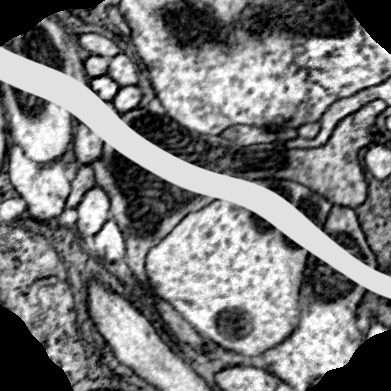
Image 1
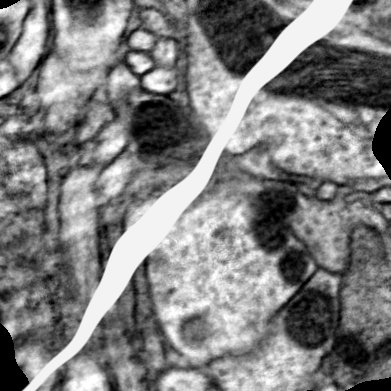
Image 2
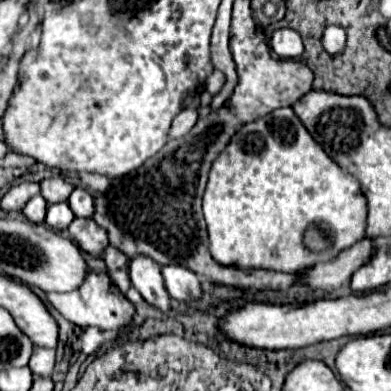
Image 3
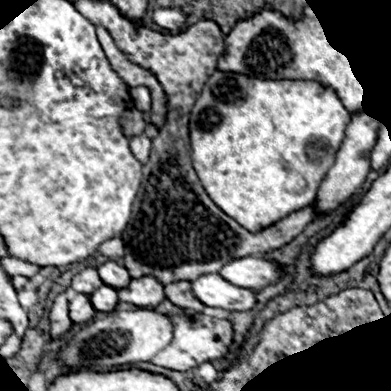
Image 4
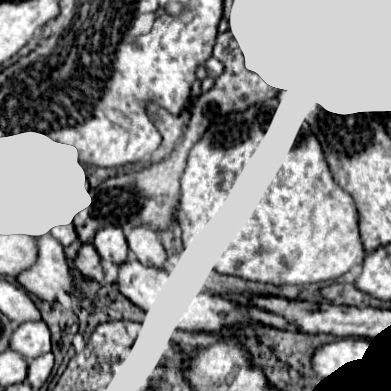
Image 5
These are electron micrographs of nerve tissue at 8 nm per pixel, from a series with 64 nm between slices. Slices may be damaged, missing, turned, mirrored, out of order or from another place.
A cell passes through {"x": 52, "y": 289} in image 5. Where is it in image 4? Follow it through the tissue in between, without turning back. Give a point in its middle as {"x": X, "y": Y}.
{"x": 199, "y": 338}

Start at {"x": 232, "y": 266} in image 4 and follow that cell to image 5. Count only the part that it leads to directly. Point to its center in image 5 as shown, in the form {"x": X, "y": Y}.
{"x": 143, "y": 242}

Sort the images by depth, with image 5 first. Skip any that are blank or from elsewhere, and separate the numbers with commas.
5, 2, 1, 3, 4

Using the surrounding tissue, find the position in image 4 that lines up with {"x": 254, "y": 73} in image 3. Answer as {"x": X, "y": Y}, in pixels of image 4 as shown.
{"x": 165, "y": 63}

